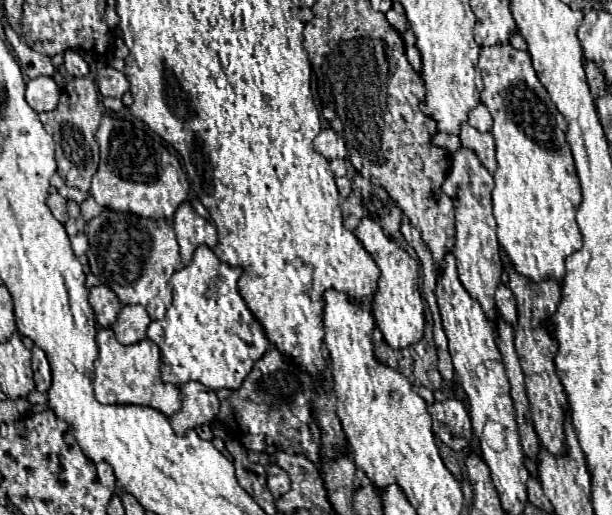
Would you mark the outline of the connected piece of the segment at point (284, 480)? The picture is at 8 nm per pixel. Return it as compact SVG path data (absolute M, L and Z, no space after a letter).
M270 465L268 467L268 489L272 491L274 497L280 497L286 491L290 491L290 477L278 465Z

